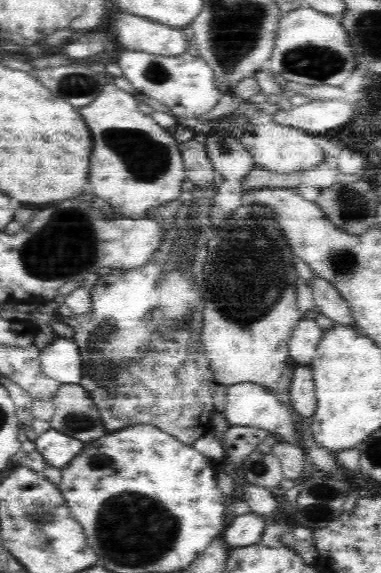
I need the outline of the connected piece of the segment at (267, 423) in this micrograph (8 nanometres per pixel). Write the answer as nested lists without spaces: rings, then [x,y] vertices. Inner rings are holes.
[[[245,381],[244,383],[230,385],[227,393],[227,402],[223,414],[229,426],[245,425],[262,428],[272,434],[281,435],[284,442],[304,448],[304,442],[299,432],[295,430],[294,416],[284,406],[284,403],[278,400],[270,388],[263,387],[263,384]]]

